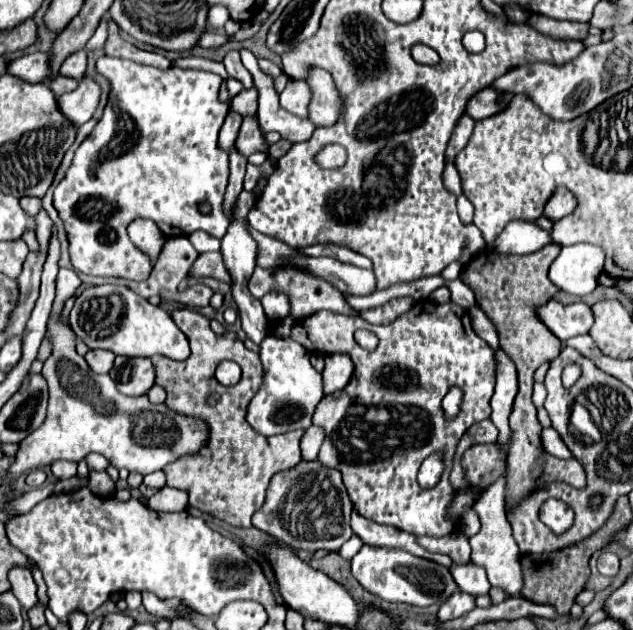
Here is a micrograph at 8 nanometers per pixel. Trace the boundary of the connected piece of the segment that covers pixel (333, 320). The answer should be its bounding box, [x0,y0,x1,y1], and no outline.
[290,299,498,537]

